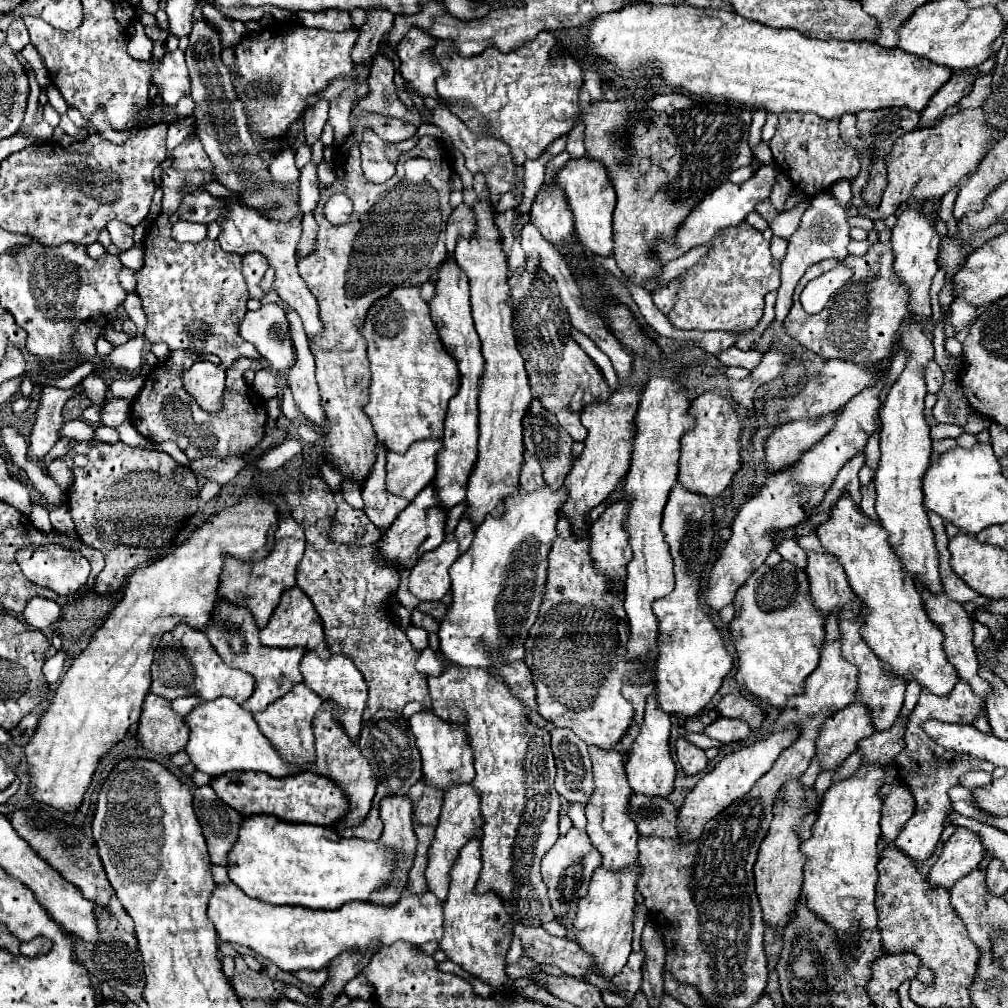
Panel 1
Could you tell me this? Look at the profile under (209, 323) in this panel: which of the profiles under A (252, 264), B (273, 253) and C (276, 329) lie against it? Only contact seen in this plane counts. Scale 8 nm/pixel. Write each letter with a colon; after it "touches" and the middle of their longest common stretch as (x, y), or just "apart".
A: touches (244, 277)
B: touches (228, 251)
C: touches (247, 340)

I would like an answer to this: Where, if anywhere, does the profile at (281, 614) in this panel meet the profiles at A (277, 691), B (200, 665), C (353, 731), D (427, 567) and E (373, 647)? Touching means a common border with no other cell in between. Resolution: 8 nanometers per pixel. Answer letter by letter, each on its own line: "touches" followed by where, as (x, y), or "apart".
A: touches (278, 647)
B: apart
C: touches (318, 654)
D: apart
E: touches (319, 616)

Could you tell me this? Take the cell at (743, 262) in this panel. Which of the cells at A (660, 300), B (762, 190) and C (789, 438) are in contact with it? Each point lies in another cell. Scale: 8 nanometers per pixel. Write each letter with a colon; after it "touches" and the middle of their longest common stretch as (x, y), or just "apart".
A: touches (675, 296)
B: touches (725, 228)
C: apart

